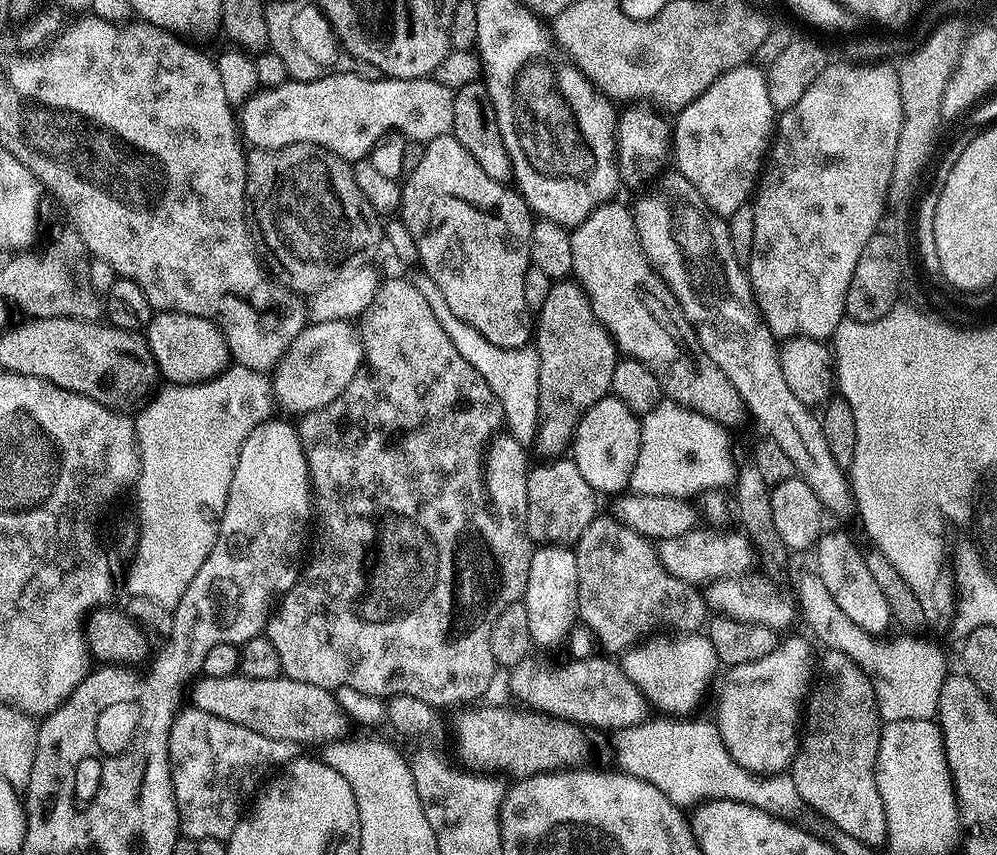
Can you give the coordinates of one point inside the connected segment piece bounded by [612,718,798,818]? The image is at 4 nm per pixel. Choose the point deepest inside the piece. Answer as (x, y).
(686, 758)

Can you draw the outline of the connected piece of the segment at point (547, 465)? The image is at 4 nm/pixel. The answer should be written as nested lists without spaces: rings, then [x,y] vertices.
[[[552,458],[531,469],[526,482],[526,530],[533,545],[563,544],[575,545],[576,539],[590,526],[590,522],[598,515],[596,500],[598,494],[582,478],[575,460],[571,458]]]

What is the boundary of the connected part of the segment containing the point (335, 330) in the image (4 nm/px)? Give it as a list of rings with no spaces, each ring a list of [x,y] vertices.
[[[347,320],[312,322],[305,327],[274,376],[275,397],[288,411],[303,414],[334,402],[359,375],[365,359],[364,345],[359,329],[354,327]]]

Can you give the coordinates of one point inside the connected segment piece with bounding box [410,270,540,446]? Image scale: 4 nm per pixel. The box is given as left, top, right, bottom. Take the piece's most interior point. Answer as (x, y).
(513, 373)

